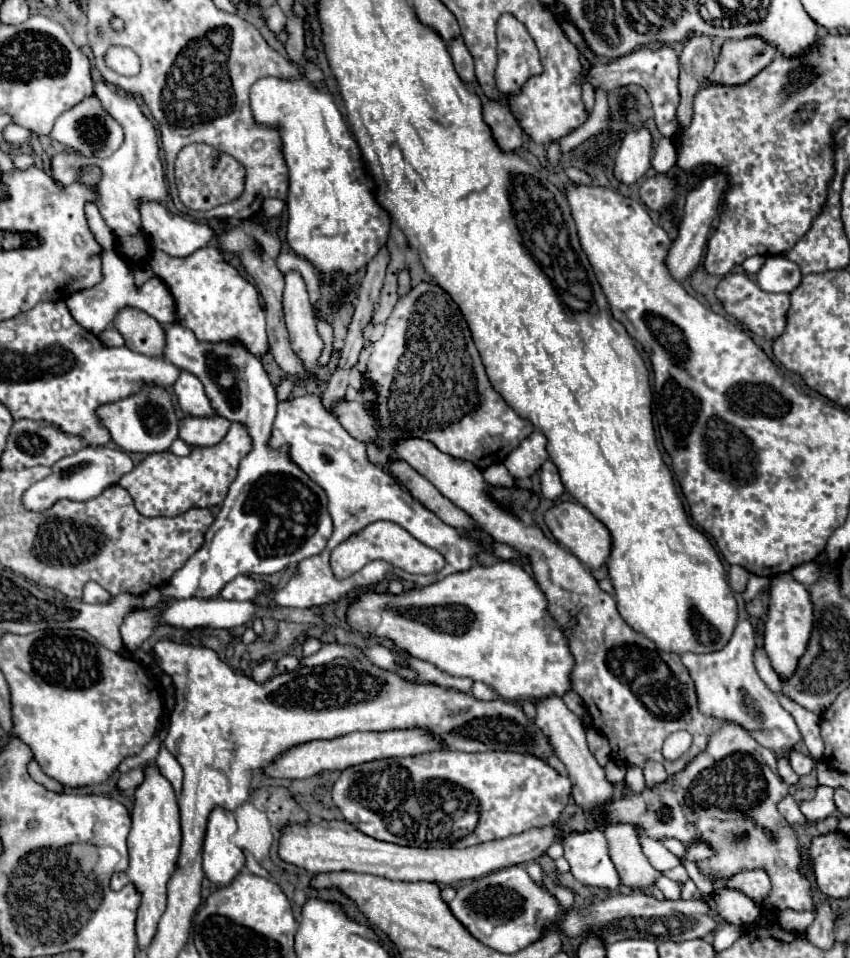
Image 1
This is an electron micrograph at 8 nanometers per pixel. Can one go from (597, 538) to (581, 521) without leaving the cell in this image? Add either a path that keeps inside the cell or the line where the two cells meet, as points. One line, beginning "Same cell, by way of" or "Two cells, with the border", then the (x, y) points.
Same cell, by way of (588, 528)

